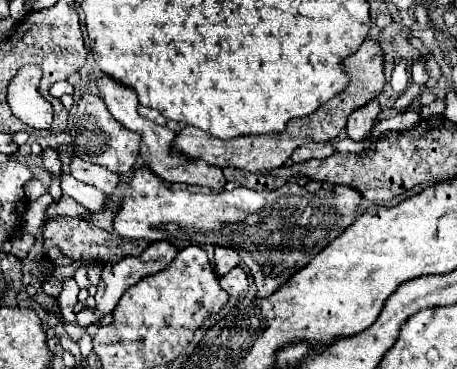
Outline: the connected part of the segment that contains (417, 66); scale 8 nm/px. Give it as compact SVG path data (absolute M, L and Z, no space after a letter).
M415 58L415 62L411 64L411 80L413 80L413 84L419 84L419 86L423 86L429 80L429 74L425 68L425 58Z

